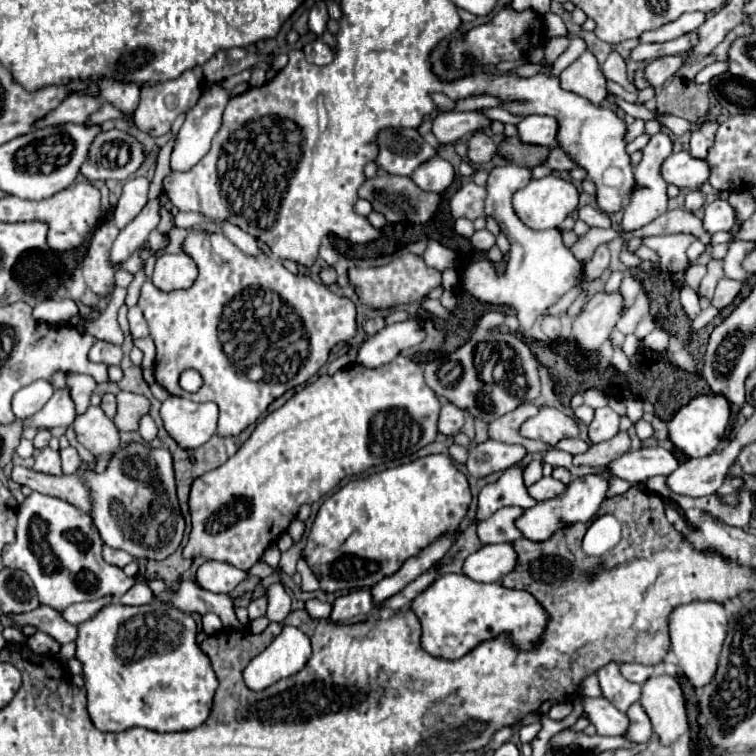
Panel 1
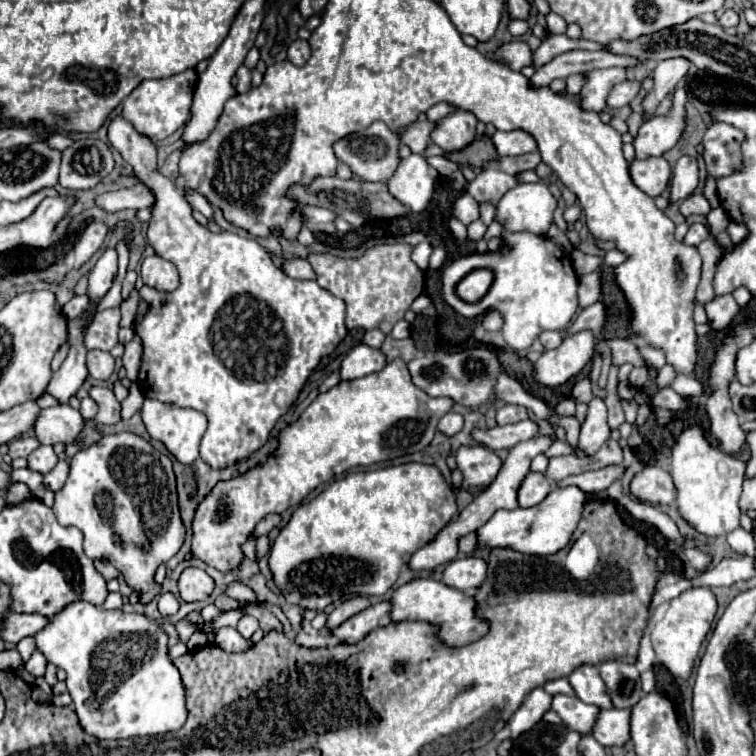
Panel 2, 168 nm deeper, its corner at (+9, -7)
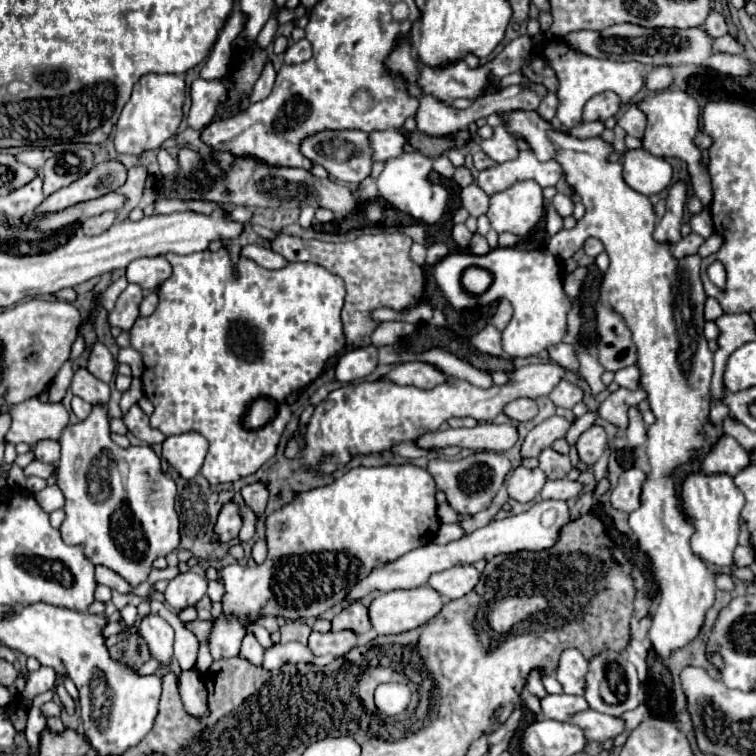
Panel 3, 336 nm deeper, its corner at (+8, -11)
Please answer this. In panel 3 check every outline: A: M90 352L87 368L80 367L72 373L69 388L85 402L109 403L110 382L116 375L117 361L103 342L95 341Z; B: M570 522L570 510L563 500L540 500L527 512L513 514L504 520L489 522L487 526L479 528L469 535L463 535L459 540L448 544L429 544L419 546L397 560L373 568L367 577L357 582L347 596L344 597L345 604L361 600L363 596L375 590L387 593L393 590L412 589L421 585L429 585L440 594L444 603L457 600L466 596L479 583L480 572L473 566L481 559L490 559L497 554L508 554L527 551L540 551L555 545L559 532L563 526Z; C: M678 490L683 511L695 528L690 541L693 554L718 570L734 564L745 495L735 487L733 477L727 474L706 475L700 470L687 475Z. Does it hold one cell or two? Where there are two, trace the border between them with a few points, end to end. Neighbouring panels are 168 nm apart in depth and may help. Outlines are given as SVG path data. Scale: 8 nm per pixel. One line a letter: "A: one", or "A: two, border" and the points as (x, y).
A: two, border (86, 369), (101, 380), (109, 383)
B: two, border (472, 565), (470, 563), (458, 563), (447, 569), (437, 571), (428, 579), (427, 583)
C: one

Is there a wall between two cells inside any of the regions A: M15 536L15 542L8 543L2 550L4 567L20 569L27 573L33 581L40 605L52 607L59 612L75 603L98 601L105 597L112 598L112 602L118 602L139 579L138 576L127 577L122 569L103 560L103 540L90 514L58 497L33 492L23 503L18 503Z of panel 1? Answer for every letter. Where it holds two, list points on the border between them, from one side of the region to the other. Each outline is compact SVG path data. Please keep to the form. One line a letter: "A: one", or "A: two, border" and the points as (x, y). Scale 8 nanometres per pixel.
A: one

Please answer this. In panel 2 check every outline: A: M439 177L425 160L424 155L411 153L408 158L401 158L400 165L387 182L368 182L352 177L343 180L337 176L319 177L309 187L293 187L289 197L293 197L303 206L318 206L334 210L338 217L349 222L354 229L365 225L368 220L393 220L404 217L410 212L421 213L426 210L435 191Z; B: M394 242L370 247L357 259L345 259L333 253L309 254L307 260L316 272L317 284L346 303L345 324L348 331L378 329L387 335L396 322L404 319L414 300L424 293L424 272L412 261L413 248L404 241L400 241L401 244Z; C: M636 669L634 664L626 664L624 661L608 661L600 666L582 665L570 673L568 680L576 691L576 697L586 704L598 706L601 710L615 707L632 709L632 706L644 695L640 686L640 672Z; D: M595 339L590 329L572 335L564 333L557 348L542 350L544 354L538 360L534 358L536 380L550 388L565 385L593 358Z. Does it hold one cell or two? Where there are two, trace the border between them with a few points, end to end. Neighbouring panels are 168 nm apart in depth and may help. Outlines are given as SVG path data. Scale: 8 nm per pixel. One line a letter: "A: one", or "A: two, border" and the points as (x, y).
A: two, border (387, 182), (389, 192), (409, 210)
B: one
C: two, border (597, 666), (599, 675), (609, 692), (614, 707)
D: one

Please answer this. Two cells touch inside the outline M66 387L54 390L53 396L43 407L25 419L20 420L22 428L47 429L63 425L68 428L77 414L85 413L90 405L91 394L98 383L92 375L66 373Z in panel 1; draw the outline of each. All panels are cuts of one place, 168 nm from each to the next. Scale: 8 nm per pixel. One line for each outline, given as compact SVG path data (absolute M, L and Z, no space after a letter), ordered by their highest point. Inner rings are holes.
M66 373L66 377L66 385L77 414L85 413L90 405L91 394L98 383L92 375L83 373Z
M67 386L54 390L53 396L43 404L43 407L25 419L20 420L22 428L47 429L55 431L53 427L63 425L68 428L77 416L75 405L70 397Z

